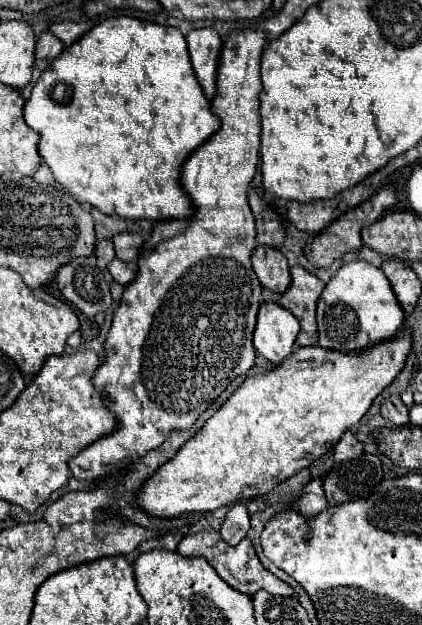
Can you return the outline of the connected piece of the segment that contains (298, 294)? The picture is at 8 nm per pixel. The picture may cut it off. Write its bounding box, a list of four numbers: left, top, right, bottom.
[280,265,324,347]

